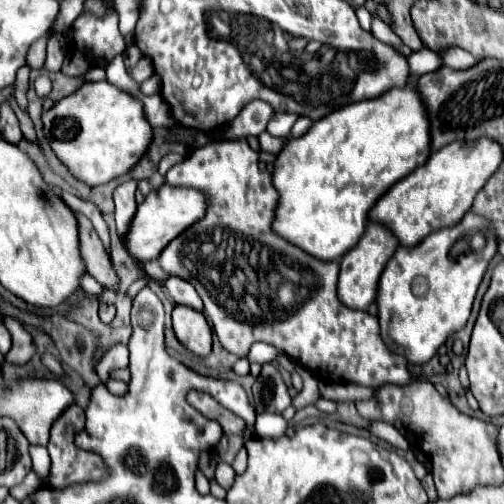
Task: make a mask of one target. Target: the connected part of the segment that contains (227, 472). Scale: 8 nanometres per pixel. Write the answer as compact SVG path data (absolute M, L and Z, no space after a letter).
M219 462L219 464L217 464L217 470L215 470L215 480L217 480L225 490L229 490L229 488L233 486L233 482L235 482L235 470L233 470L229 464Z

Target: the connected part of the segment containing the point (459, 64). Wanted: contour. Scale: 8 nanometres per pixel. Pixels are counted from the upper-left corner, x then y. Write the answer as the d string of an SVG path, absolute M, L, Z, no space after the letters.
M461 48L443 50L443 54L439 58L443 60L445 66L455 68L455 70L465 70L465 68L469 68L469 66L475 64L475 58L471 54L467 54L467 50L461 50Z

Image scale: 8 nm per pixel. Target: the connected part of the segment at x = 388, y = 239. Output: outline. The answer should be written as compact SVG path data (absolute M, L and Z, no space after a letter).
M367 224L365 234L357 242L357 246L353 246L341 258L341 272L339 272L339 282L337 282L337 298L349 308L367 310L369 304L375 300L379 276L381 276L387 260L393 256L397 246L399 246L397 240L393 238L393 234L387 228L383 228L381 224Z

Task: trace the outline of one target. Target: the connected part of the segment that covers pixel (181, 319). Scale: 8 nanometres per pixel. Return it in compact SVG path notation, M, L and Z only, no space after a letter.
M175 306L173 310L173 332L177 340L197 356L209 356L211 346L211 328L205 316L187 306Z

